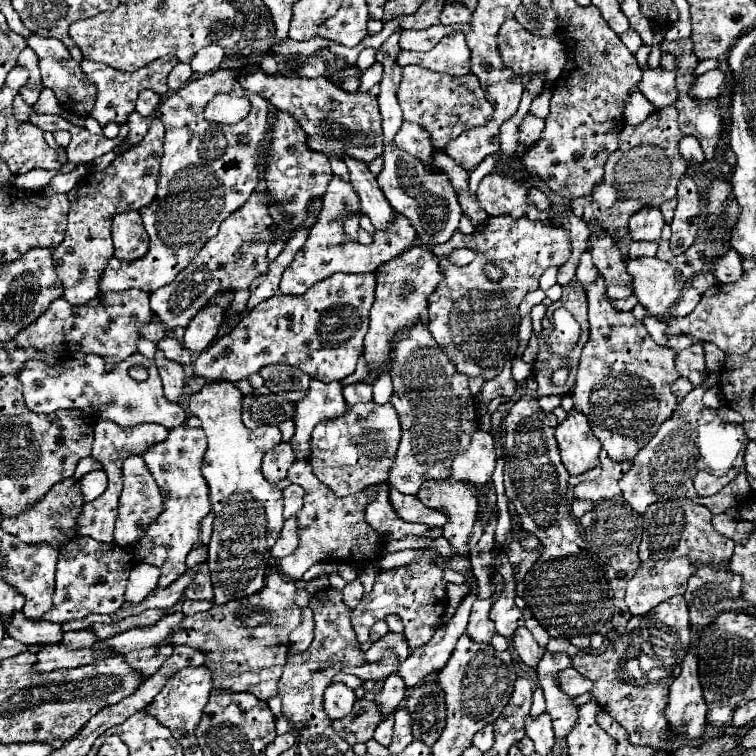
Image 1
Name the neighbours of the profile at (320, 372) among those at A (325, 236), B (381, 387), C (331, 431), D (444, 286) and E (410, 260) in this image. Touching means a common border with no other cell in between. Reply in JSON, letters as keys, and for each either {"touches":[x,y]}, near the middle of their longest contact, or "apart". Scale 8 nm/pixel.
{"A":{"touches":[324,280]},"B":"apart","C":"apart","D":"apart","E":{"touches":[369,313]}}

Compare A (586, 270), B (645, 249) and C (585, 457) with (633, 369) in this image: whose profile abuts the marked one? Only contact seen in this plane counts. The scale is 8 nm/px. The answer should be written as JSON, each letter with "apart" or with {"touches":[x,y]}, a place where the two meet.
{"A":{"touches":[593,283]},"B":"apart","C":{"touches":[591,427]}}

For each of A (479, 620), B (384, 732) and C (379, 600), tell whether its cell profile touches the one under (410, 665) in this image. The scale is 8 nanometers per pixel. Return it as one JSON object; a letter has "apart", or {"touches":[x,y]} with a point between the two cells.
{"A":{"touches":[469,615]},"B":"apart","C":{"touches":[425,643]}}

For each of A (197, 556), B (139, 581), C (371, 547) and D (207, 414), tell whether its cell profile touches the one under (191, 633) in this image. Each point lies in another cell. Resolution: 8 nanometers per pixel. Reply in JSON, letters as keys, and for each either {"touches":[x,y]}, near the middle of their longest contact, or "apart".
{"A":"apart","B":"apart","C":{"touches":[286,577]},"D":{"touches":[245,597]}}

